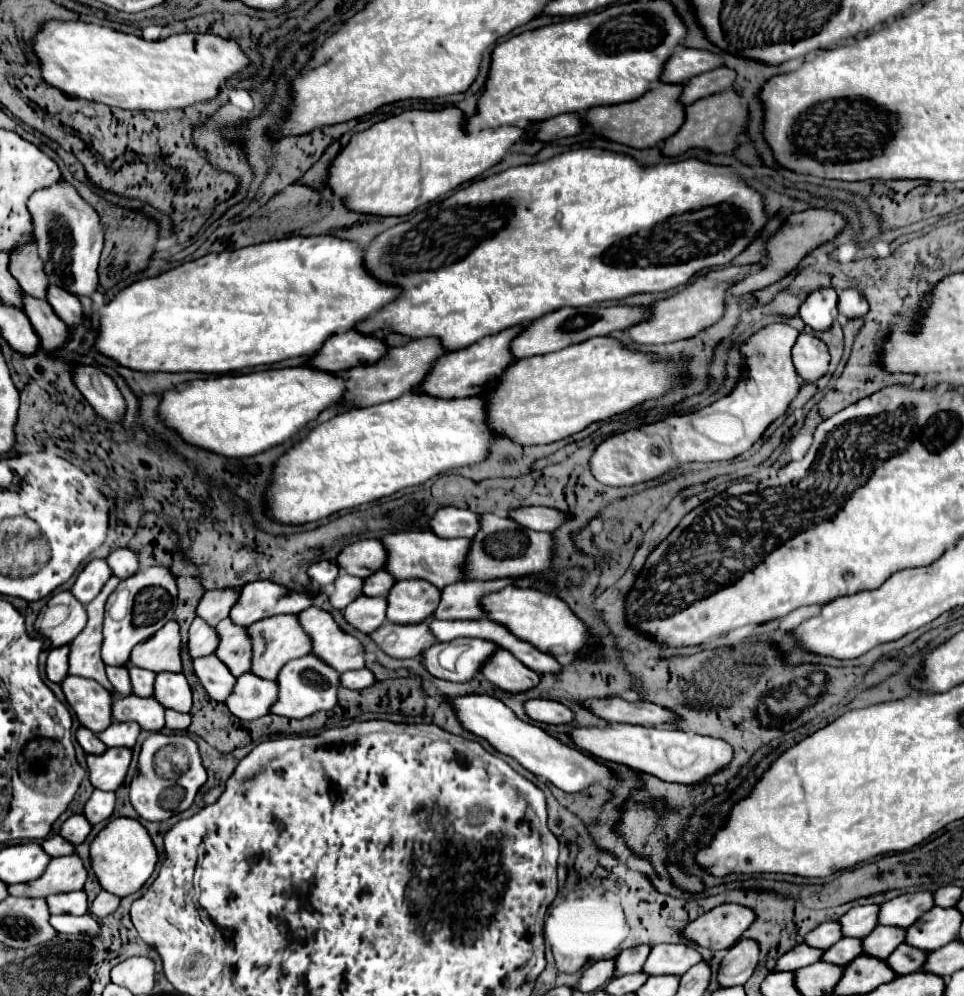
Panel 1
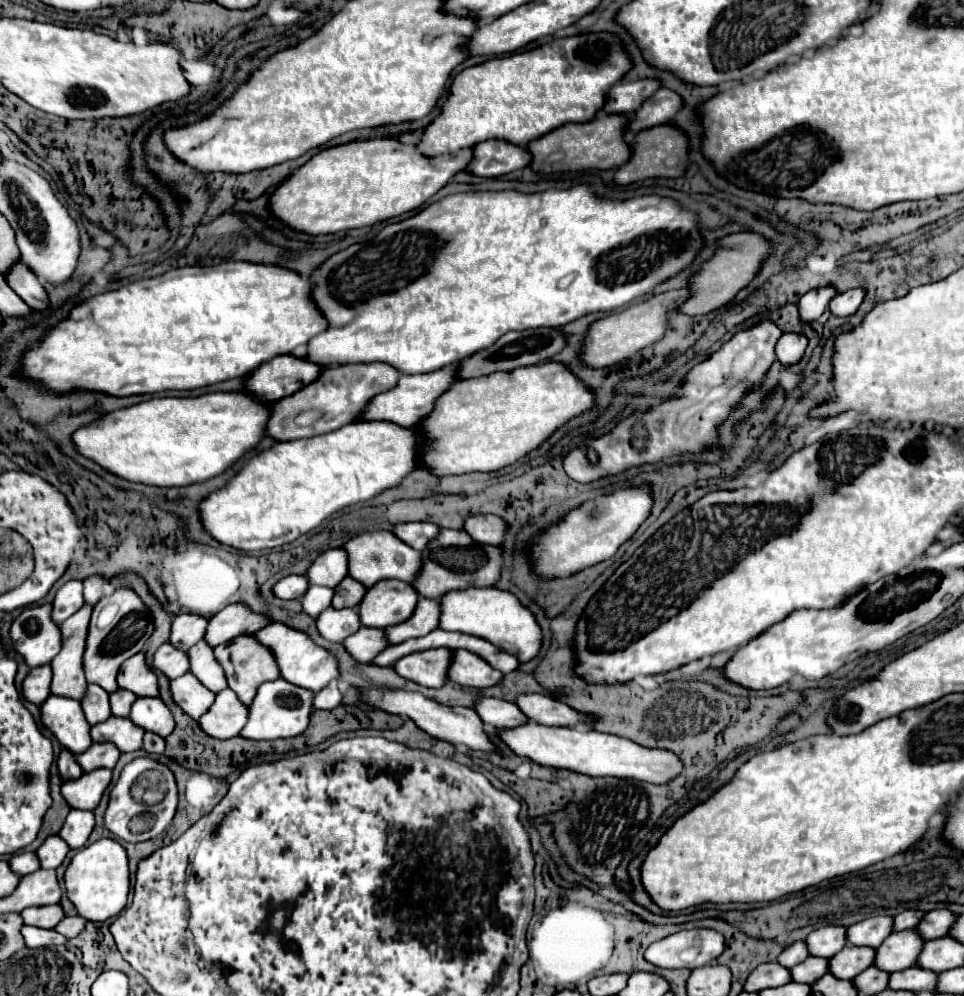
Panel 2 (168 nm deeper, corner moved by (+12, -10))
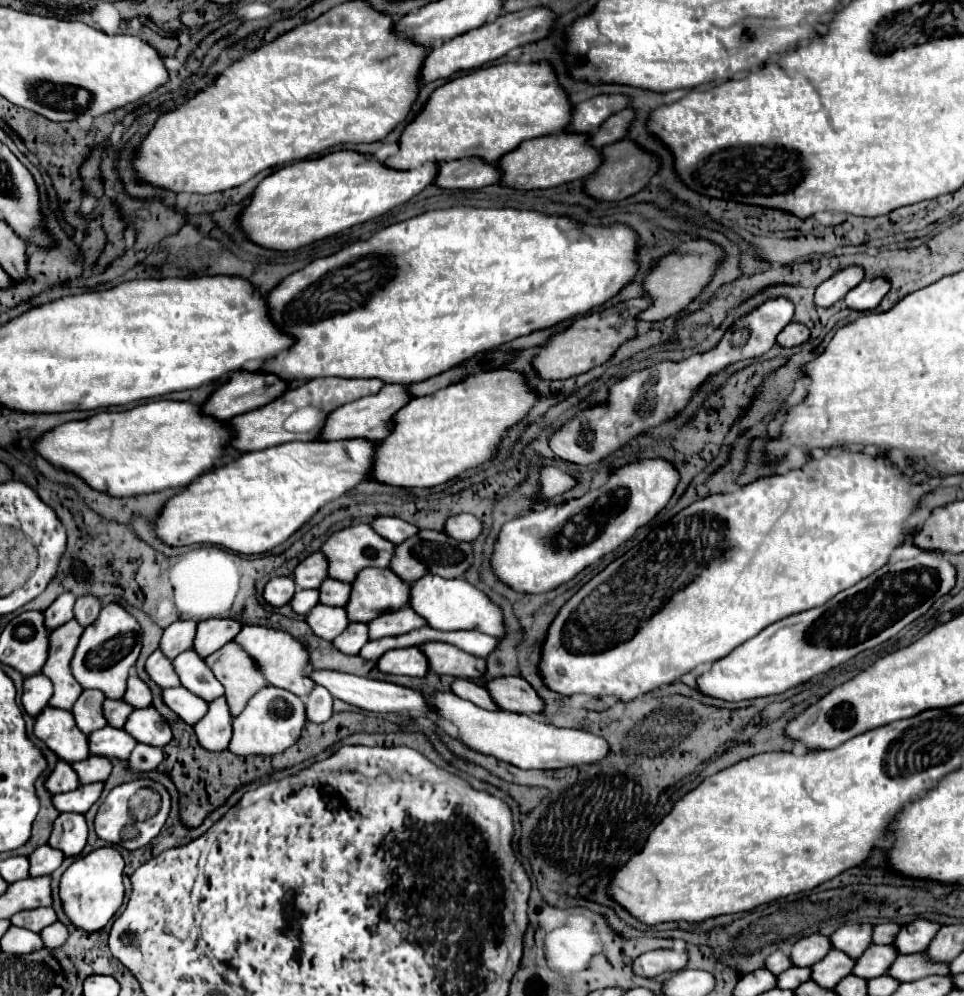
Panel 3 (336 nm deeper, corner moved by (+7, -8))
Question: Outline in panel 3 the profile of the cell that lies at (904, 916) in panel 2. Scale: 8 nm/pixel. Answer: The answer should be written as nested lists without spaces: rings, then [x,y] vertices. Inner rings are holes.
[[[883,923],[883,925],[875,925],[873,927],[873,937],[871,943],[873,945],[891,945],[895,935],[899,931],[897,923]]]

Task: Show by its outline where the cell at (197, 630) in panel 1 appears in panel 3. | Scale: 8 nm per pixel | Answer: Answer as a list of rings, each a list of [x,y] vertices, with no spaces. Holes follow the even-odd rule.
[[[159,649],[147,659],[145,671],[147,671],[149,679],[151,679],[155,685],[159,685],[161,689],[179,685],[179,679],[177,679],[177,673],[173,671],[171,661],[169,661],[165,655],[161,655]]]

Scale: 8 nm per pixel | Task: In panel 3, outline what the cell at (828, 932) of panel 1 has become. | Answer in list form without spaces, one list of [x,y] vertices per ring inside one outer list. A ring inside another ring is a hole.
[[[773,951],[773,953],[765,959],[765,965],[763,965],[763,967],[769,969],[773,975],[779,975],[779,973],[783,973],[785,969],[791,967],[791,961],[789,961],[789,957],[787,957],[783,951]]]

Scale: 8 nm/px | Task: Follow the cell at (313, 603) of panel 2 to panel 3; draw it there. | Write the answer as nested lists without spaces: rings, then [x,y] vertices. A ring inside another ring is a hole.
[[[309,589],[309,591],[295,591],[293,601],[291,601],[289,605],[291,605],[291,609],[293,609],[295,613],[307,615],[317,603],[319,603],[317,591],[315,591],[315,589]]]

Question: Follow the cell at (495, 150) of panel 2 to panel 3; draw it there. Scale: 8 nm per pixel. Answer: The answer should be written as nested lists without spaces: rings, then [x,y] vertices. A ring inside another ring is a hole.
[[[477,157],[445,161],[435,177],[435,185],[441,189],[479,189],[485,185],[493,185],[499,179],[499,169],[483,163]]]

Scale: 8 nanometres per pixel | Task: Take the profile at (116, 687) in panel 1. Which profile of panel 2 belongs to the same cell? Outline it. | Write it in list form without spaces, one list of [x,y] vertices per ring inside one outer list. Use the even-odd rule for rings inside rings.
[[[88,685],[88,691],[80,703],[90,725],[102,723],[112,715],[108,707],[108,693],[100,685]]]

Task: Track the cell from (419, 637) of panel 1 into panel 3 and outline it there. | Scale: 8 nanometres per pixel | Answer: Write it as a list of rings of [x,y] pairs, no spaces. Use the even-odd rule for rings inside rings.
[[[351,623],[345,633],[337,635],[333,641],[335,649],[339,649],[345,655],[357,655],[359,649],[367,643],[367,625],[365,623]]]

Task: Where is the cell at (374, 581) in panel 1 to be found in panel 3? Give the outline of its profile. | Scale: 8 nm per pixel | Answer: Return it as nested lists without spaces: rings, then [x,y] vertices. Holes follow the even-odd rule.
[[[325,579],[319,589],[319,603],[331,607],[345,607],[345,603],[349,601],[349,593],[351,593],[351,585],[343,581]]]

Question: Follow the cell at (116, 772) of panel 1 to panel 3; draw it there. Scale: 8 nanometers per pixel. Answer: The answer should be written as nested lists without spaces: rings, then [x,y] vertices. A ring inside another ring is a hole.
[[[95,783],[95,785],[81,785],[77,787],[75,791],[69,791],[69,793],[59,793],[59,795],[53,795],[51,801],[53,801],[53,807],[59,811],[59,813],[87,813],[89,807],[99,799],[103,791],[103,783]]]

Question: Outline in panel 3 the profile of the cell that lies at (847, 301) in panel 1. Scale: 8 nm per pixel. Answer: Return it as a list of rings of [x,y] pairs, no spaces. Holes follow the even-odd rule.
[[[875,277],[875,279],[869,279],[869,281],[861,281],[855,289],[851,289],[845,295],[843,301],[849,309],[873,311],[883,301],[883,297],[889,293],[889,289],[891,289],[891,285],[889,285],[887,279]]]

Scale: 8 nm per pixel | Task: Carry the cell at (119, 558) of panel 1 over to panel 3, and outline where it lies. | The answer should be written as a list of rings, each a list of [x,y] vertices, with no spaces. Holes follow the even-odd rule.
[[[85,595],[85,597],[79,597],[75,601],[75,607],[73,607],[73,613],[75,613],[75,621],[81,625],[81,627],[87,627],[91,625],[97,615],[101,611],[101,601],[93,595]]]

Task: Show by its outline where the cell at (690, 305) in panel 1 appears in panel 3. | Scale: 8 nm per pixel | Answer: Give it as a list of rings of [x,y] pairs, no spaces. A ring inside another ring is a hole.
[[[647,297],[629,299],[629,301],[621,301],[617,305],[611,305],[603,311],[595,311],[591,315],[583,315],[583,317],[575,319],[565,331],[551,335],[547,339],[547,343],[541,345],[539,353],[531,361],[535,373],[539,375],[539,379],[555,381],[555,379],[577,377],[597,365],[603,365],[619,349],[621,343],[625,343],[627,339],[631,339],[635,335],[633,327],[637,323],[637,313],[641,309],[645,309],[647,303],[649,303]]]

